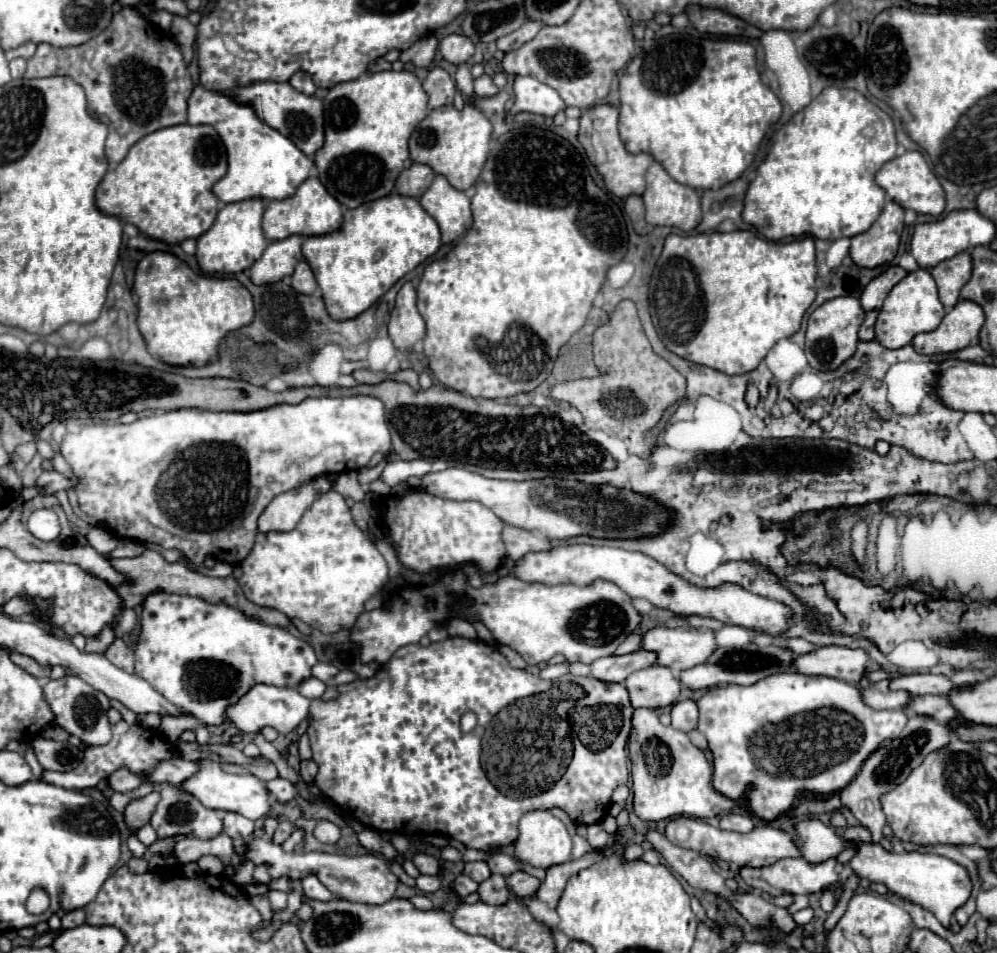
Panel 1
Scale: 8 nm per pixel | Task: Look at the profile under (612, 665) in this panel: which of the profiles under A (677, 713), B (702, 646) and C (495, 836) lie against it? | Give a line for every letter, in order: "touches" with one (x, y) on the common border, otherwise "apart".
A: apart
B: touches (650, 651)
C: touches (605, 681)

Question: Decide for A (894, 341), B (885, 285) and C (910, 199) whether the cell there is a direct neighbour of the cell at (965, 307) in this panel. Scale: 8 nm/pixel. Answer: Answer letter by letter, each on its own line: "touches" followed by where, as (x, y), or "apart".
A: touches (931, 329)
B: apart
C: apart

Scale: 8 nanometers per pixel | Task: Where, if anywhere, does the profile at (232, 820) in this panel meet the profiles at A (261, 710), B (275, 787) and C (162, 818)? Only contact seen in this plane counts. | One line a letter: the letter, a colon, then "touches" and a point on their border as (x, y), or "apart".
A: apart
B: apart
C: touches (222, 822)

